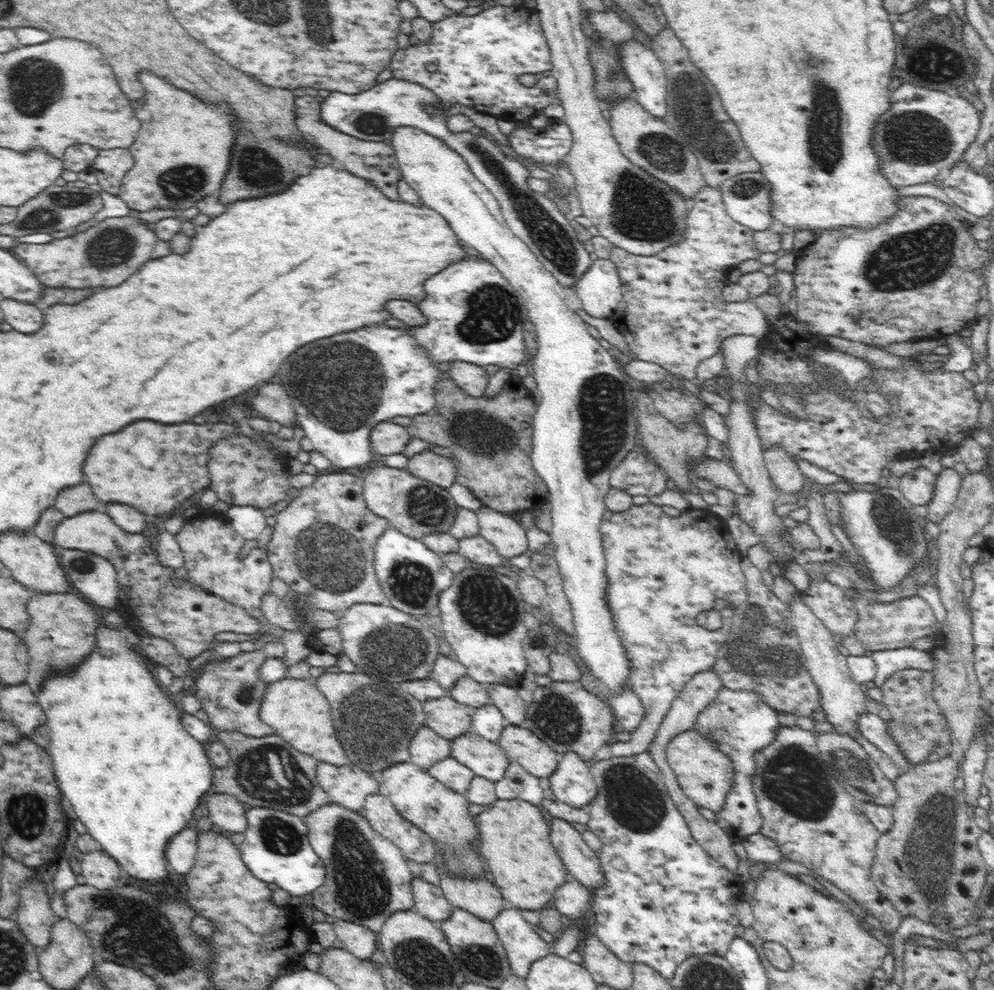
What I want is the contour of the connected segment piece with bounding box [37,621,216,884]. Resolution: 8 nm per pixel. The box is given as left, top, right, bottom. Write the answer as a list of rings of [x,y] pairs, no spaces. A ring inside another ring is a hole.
[[[104,621],[98,622],[97,634],[95,639],[94,650],[85,656],[85,659],[79,661],[80,670],[74,678],[58,678],[56,674],[52,678],[41,684],[41,689],[37,692],[37,699],[47,718],[47,725],[50,735],[50,748],[47,749],[50,760],[53,763],[53,774],[59,784],[61,796],[64,798],[65,806],[72,818],[80,820],[88,829],[88,834],[100,843],[102,850],[106,851],[109,856],[116,860],[121,867],[122,872],[128,877],[132,876],[140,882],[148,884],[166,884],[168,875],[166,870],[166,846],[172,836],[186,829],[186,824],[192,820],[192,814],[196,806],[203,802],[208,794],[211,794],[211,786],[214,781],[214,771],[210,764],[207,752],[203,749],[202,743],[196,740],[183,727],[180,716],[182,711],[177,707],[177,703],[170,700],[168,692],[159,684],[156,676],[148,669],[145,654],[137,646],[140,644],[141,635],[136,632],[129,623],[125,628],[114,629],[104,624]]]

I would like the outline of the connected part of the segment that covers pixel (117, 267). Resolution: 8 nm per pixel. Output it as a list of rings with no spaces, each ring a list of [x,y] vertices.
[[[131,212],[122,217],[108,217],[85,232],[53,239],[45,244],[20,243],[11,249],[46,287],[67,289],[115,287],[152,256],[158,237]]]

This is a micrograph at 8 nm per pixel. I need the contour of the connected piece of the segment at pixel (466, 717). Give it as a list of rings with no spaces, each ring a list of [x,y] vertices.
[[[450,694],[422,703],[425,724],[442,738],[451,741],[469,731],[474,707],[460,704]]]

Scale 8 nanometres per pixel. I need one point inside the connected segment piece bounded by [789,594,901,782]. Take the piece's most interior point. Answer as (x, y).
(843, 700)

